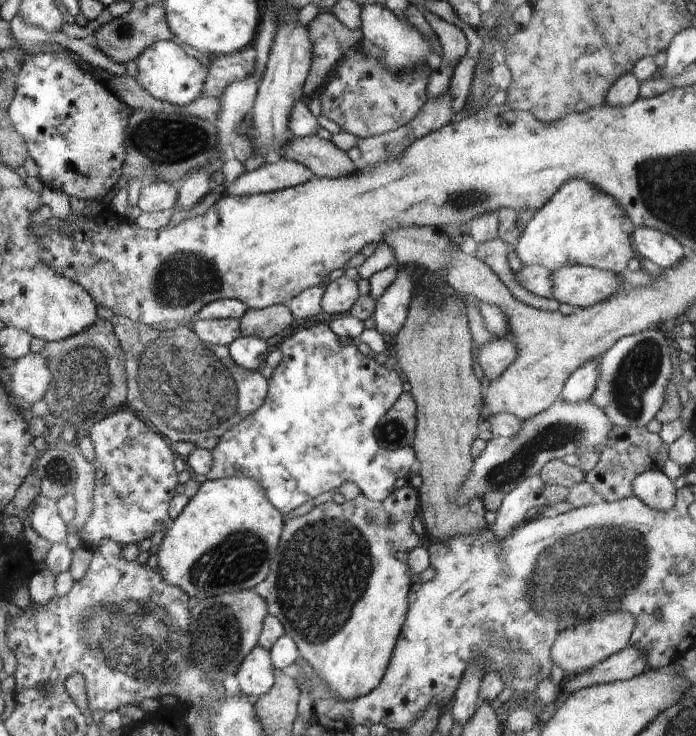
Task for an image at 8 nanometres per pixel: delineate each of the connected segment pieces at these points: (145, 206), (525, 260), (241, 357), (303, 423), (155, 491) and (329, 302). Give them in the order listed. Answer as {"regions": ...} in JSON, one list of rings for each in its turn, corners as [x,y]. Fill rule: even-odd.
{"regions":[[[[160,180],[146,183],[140,189],[137,206],[145,213],[175,209],[178,198],[177,189],[177,185]]],[[[571,178],[561,184],[552,198],[534,213],[513,249],[522,265],[542,265],[551,271],[566,265],[584,265],[620,275],[630,259],[636,256],[630,243],[630,235],[635,228],[612,196],[587,180]]],[[[239,336],[227,347],[234,362],[249,371],[257,371],[264,360],[264,354],[268,352],[268,344],[258,337]]],[[[328,324],[299,329],[286,338],[279,349],[282,360],[268,380],[269,389],[264,402],[220,437],[210,451],[213,463],[205,474],[206,478],[255,478],[264,487],[268,500],[283,515],[323,492],[337,491],[346,481],[354,482],[361,494],[371,501],[380,502],[390,496],[396,490],[394,486],[398,478],[409,478],[410,468],[417,459],[412,446],[389,451],[376,440],[379,418],[404,392],[398,373],[378,363],[373,356],[364,356],[356,341],[341,341]]],[[[120,408],[110,413],[90,427],[90,440],[94,444],[95,487],[93,490],[93,511],[81,530],[82,542],[92,551],[99,548],[104,539],[112,539],[122,547],[127,544],[140,544],[156,532],[166,532],[170,526],[169,508],[171,500],[177,495],[178,473],[174,469],[174,451],[164,437],[153,427],[144,424],[128,408]]],[[[346,275],[324,284],[321,310],[328,314],[346,314],[358,300],[358,285]]]]}

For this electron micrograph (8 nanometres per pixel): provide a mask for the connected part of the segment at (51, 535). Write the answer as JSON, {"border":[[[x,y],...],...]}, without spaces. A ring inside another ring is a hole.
{"border":[[[38,495],[34,501],[36,506],[30,510],[29,517],[30,524],[38,532],[38,536],[42,536],[52,545],[66,541],[68,524],[58,512],[57,501],[44,495]]]}

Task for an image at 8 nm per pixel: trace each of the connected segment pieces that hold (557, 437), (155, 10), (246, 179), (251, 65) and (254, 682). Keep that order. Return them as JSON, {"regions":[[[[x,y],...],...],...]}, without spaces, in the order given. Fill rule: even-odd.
{"regions":[[[[560,397],[550,408],[524,419],[514,436],[494,437],[486,443],[480,456],[473,459],[470,474],[457,496],[457,503],[467,503],[473,496],[481,498],[487,492],[506,494],[527,477],[538,475],[548,461],[560,460],[566,454],[576,454],[580,447],[603,444],[612,427],[613,424],[601,408],[593,405],[590,400],[574,404]]],[[[163,1],[148,5],[142,10],[133,8],[121,17],[113,17],[109,23],[101,26],[93,35],[96,38],[96,46],[106,56],[119,63],[136,60],[143,50],[155,42],[172,41],[175,38],[165,15]]],[[[277,158],[257,170],[246,171],[234,183],[224,186],[228,195],[276,192],[304,184],[314,178],[307,166],[298,161]]],[[[254,45],[227,55],[210,56],[205,76],[203,94],[219,99],[229,84],[247,79],[256,68]]],[[[256,645],[243,658],[235,676],[242,694],[253,700],[266,694],[275,681],[270,651]]]]}

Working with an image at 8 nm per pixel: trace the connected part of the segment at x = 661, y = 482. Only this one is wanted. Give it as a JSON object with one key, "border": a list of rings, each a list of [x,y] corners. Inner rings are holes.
{"border":[[[647,470],[636,476],[632,484],[633,496],[649,507],[666,512],[674,506],[677,489],[663,471]]]}

